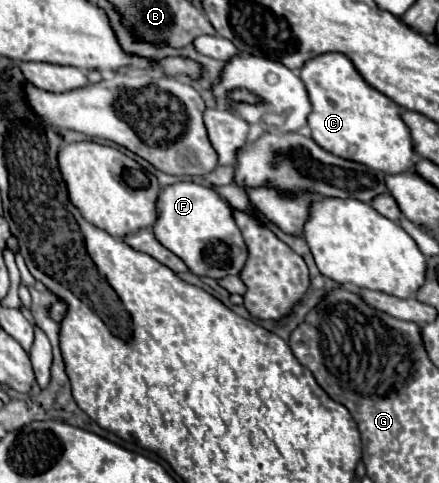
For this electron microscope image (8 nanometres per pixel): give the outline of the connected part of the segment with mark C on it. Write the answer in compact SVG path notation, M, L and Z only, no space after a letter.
M320 54L300 68L300 78L312 102L308 128L318 146L346 160L378 168L386 174L400 174L414 166L414 142L410 128L400 118L402 108L372 88L348 56Z

